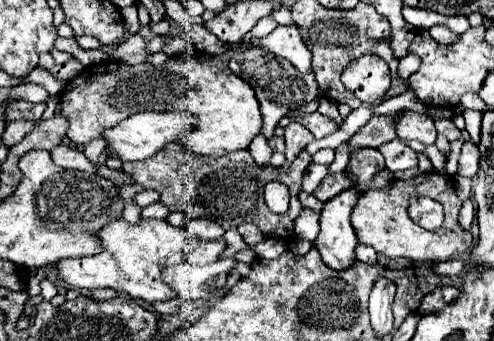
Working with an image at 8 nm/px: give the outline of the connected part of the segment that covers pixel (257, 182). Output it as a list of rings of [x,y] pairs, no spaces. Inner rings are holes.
[[[170,143],[168,147],[164,147],[168,151],[168,157],[178,157],[176,161],[172,161],[172,169],[170,169],[170,179],[172,181],[180,181],[186,185],[180,185],[180,193],[186,191],[186,195],[180,197],[192,197],[192,207],[194,211],[188,211],[186,217],[192,219],[210,219],[216,221],[222,227],[238,227],[244,221],[250,221],[254,225],[260,227],[260,231],[266,237],[274,237],[274,239],[292,239],[294,237],[294,219],[300,215],[302,205],[296,205],[298,199],[298,191],[302,191],[302,173],[306,171],[306,167],[310,165],[312,157],[302,151],[296,161],[292,161],[290,171],[282,173],[276,167],[258,167],[254,163],[254,159],[250,157],[248,151],[236,151],[224,157],[202,157],[202,155],[192,155],[192,151],[184,149],[184,145]],[[270,181],[300,181],[300,189],[298,191],[290,191],[290,209],[284,215],[278,215],[274,211],[268,209],[266,201],[264,201],[264,185]],[[296,193],[296,195],[294,195]]]

